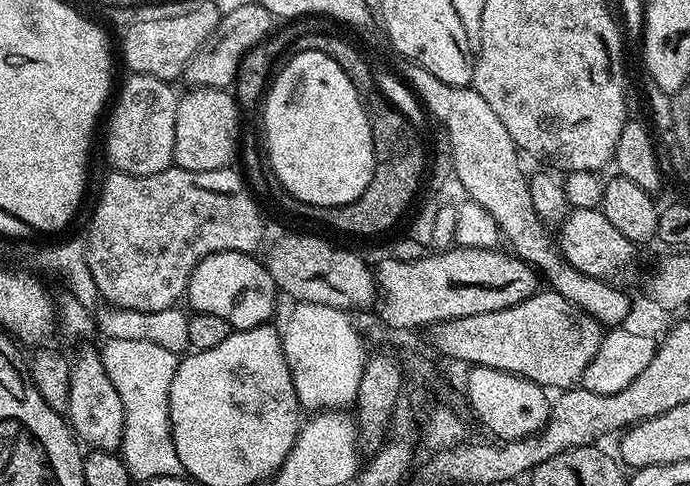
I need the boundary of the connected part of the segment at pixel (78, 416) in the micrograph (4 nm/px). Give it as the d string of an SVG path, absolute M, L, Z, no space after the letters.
M94 347L84 348L71 361L68 370L70 402L66 419L79 443L89 449L115 453L123 442L123 408L117 390L103 370L102 358Z

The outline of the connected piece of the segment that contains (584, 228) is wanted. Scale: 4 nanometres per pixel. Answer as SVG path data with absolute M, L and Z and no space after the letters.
M572 208L559 225L558 231L560 231L560 240L558 236L560 254L565 262L574 266L574 270L609 282L624 282L620 280L628 280L635 274L637 245L629 242L599 208Z

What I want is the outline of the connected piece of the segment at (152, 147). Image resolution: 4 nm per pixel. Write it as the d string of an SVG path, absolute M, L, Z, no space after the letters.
M153 76L127 77L129 80L120 88L116 109L108 120L108 160L117 172L145 176L158 174L173 167L174 122L178 92L166 80Z

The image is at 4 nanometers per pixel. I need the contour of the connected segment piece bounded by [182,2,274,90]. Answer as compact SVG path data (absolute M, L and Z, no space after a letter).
M253 2L248 6L239 7L238 10L221 15L218 26L206 42L190 58L190 62L184 67L183 83L188 83L192 88L223 88L231 89L236 82L238 74L238 62L242 62L244 55L258 42L262 42L274 28L274 17L266 6Z

